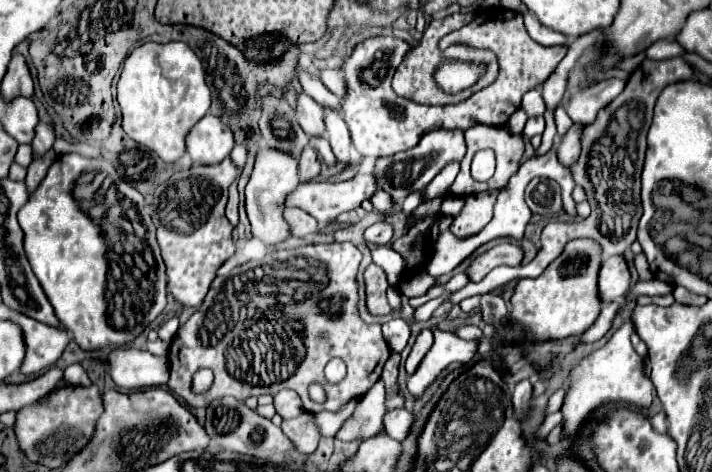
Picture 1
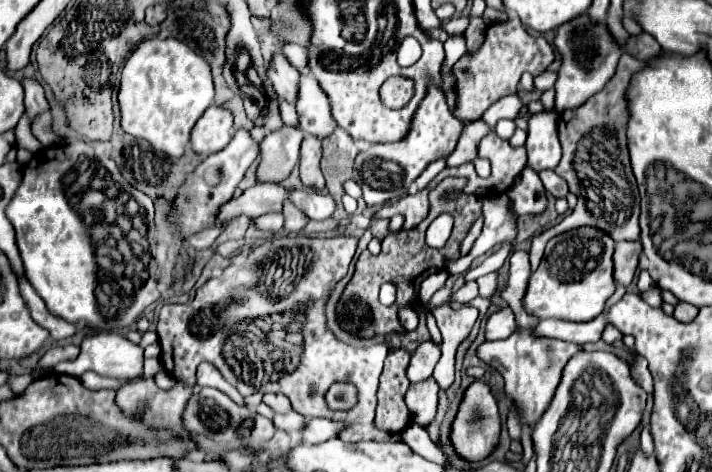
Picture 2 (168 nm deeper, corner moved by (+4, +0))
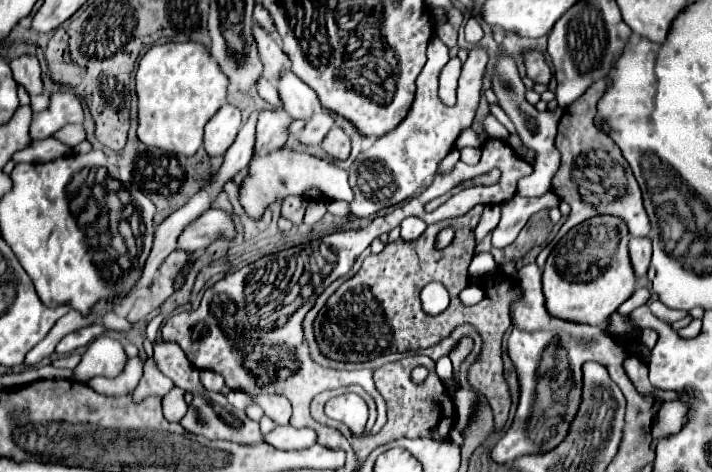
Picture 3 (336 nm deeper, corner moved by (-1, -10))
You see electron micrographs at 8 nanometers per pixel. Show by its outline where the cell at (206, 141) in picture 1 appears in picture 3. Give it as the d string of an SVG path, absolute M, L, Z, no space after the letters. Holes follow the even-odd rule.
M223 105L205 125L205 151L213 157L223 155L241 127L241 111L235 105Z

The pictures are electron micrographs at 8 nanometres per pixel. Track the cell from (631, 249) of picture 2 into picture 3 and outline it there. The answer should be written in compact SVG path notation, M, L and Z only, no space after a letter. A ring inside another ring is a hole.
M635 237L629 241L631 263L637 277L643 277L651 263L651 239L649 237Z

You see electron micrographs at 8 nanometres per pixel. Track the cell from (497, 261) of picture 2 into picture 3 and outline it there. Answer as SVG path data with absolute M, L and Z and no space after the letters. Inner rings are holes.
M547 191L541 197L525 199L515 195L513 199L501 203L501 221L493 231L493 245L495 247L505 247L513 243L517 233L523 229L523 225L529 221L531 215L543 211L543 209L553 209L559 205L557 195L553 191Z

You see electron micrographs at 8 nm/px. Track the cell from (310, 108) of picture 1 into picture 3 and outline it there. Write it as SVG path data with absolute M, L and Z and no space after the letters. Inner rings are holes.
M253 23L253 35L255 35L265 77L269 77L269 81L277 79L277 71L281 71L281 67L289 67L289 57L283 53L279 41L257 23Z

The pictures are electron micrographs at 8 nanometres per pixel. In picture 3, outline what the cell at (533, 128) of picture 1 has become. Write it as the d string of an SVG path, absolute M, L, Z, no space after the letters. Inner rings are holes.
M485 115L485 119L483 119L483 129L485 129L485 133L487 133L489 137L493 137L493 139L501 139L501 141L507 141L507 139L509 139L509 131L507 131L493 115Z

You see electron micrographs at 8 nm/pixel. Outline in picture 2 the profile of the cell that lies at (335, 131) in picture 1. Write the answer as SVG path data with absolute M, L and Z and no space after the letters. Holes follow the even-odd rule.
M312 75L300 77L296 111L300 117L300 125L306 133L310 133L318 139L326 139L334 133L336 121L332 117L330 101L328 101L326 93L322 91L320 83Z

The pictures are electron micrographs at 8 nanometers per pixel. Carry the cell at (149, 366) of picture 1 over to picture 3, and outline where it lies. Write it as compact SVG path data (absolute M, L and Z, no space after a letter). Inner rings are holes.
M101 335L83 353L81 363L73 369L73 379L87 383L91 377L97 375L115 377L123 371L125 361L127 355L123 351L123 345L109 335Z

